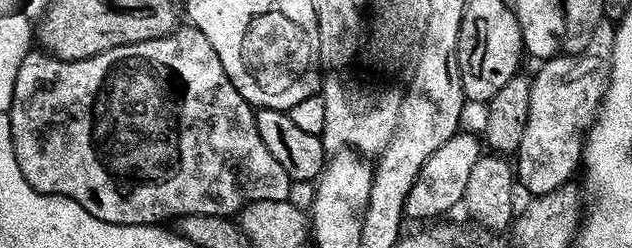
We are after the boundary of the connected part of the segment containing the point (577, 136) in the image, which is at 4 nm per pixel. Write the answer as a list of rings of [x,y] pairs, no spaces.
[[[602,19],[589,37],[589,45],[579,55],[558,54],[548,59],[531,79],[529,89],[529,121],[514,160],[517,183],[532,196],[556,191],[572,182],[571,174],[578,172],[583,157],[583,145],[595,123],[599,107],[611,80],[613,45],[616,24]]]

